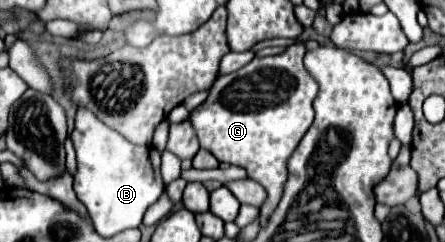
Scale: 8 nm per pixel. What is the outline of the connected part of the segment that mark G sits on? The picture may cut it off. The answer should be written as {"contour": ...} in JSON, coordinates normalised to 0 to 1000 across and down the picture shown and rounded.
{"contour":[[[658,182],[622,231],[569,240],[542,289],[497,314],[479,347],[465,413],[447,446],[438,446],[429,471],[429,504],[443,537],[452,612],[470,620],[492,669],[510,669],[510,678],[551,694],[555,727],[569,736],[573,752],[582,752],[600,785],[600,826],[587,851],[587,934],[596,934],[604,884],[618,868],[618,851],[636,802],[636,769],[645,744],[645,653],[667,612],[681,554],[694,537],[699,430],[717,380],[717,347],[681,273],[681,223],[685,223],[685,190]]]}

